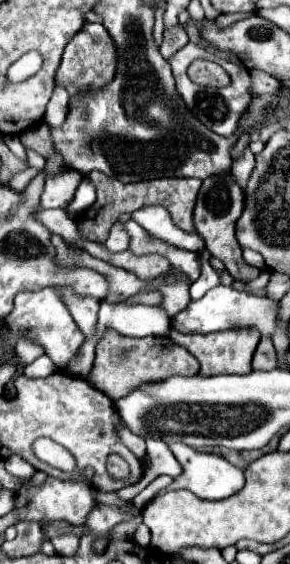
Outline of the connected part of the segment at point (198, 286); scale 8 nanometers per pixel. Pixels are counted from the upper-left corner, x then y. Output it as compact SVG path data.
M201 250L201 276L189 286L189 292L191 292L191 300L199 300L199 298L203 298L205 296L205 292L207 290L211 290L213 286L217 286L219 284L219 276L217 276L217 272L211 268L211 264L209 264L209 252L207 250Z

